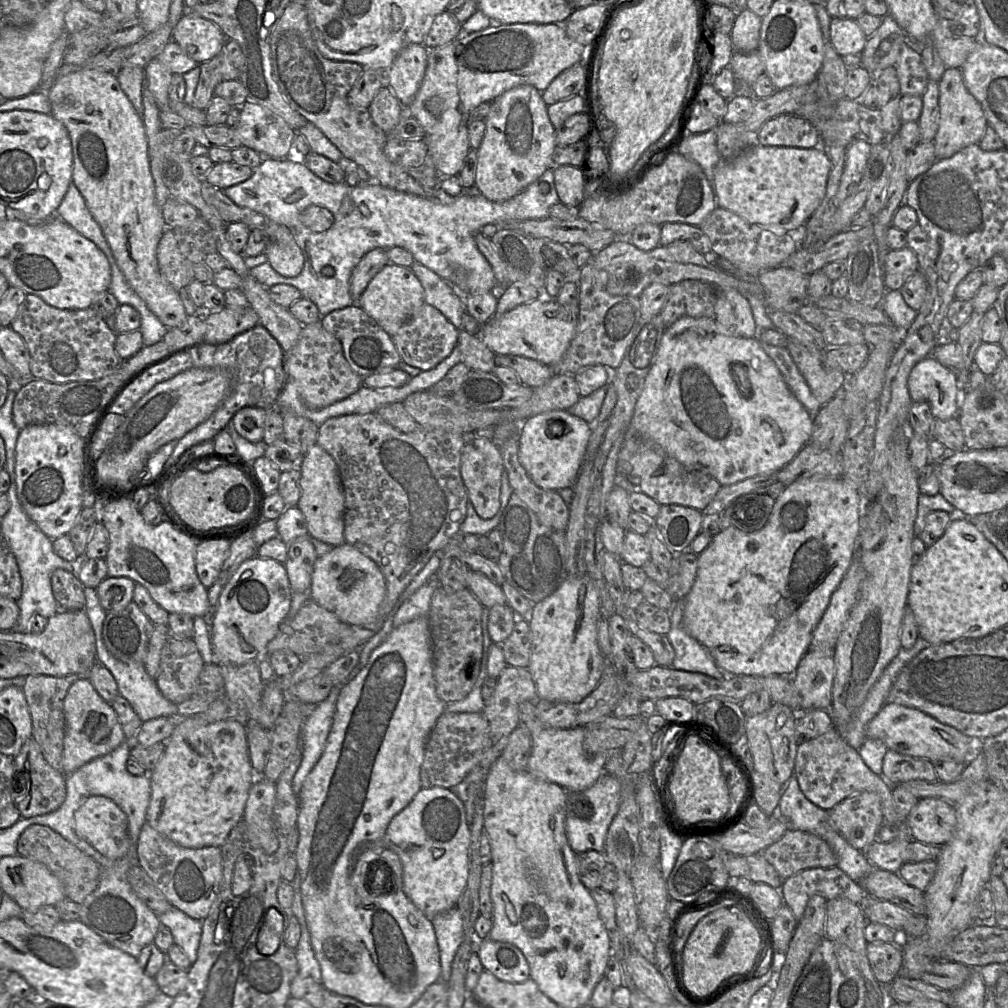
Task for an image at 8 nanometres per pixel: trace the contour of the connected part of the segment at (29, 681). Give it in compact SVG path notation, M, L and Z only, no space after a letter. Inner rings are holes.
M71 674L65 677L49 675L28 675L22 687L32 721L32 737L40 746L47 763L54 769L63 769L63 749L65 737L64 699L70 686L80 677Z

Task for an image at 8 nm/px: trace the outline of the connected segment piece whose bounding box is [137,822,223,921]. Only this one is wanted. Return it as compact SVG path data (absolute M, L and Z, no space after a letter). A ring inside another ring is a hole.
M147 822L137 842L137 863L145 870L171 905L193 919L203 921L209 914L223 879L219 847L185 848L161 835Z

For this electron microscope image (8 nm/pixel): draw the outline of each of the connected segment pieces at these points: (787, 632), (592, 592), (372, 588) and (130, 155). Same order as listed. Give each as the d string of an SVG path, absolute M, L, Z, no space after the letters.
M812 477L798 480L785 487L774 502L770 517L764 527L746 532L738 526L731 526L716 534L708 547L698 555L698 569L695 582L685 597L683 627L686 632L701 643L710 653L716 665L726 675L758 675L791 677L801 659L809 650L813 632L825 613L831 596L840 585L849 569L861 529L863 501L859 491L843 477Z
M586 573L567 577L554 593L532 605L526 617L530 629L530 658L527 669L535 683L538 699L579 703L598 685L605 667L605 657L599 648L596 630L599 608L598 590Z
M347 542L319 556L311 578L311 599L350 625L365 626L377 621L386 595L385 578L378 565Z
M80 69L59 77L46 91L50 114L67 129L73 152L72 183L100 226L114 259L127 282L145 301L149 309L168 328L178 328L187 320L179 291L162 277L157 249L167 228L162 206L157 203L155 182L151 173L148 141L141 116L120 88L114 73L98 69Z

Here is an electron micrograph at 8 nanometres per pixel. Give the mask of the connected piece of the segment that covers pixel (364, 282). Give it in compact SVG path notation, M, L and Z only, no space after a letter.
M375 248L367 252L354 268L349 291L354 303L357 303L362 293L374 275L389 263L387 249Z

